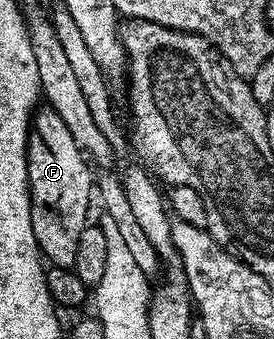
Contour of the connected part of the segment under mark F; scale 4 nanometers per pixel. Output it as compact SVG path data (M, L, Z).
M39 109L34 112L31 121L31 134L27 137L27 180L31 190L31 224L33 237L39 246L39 254L52 267L74 268L77 261L77 241L81 238L81 229L89 225L87 214L93 203L93 175L88 156L73 141L73 133L65 129L65 121L57 117L50 109Z

